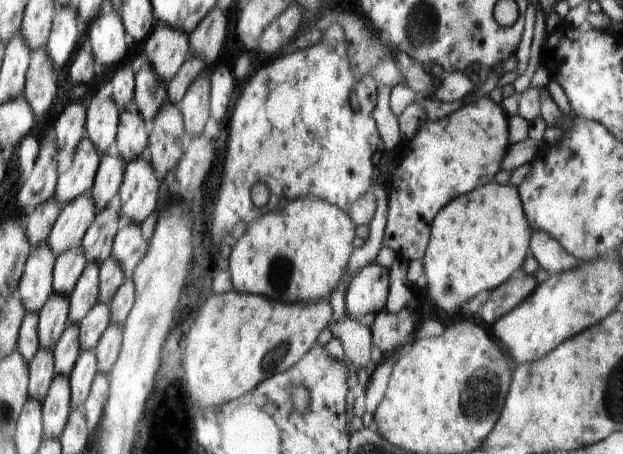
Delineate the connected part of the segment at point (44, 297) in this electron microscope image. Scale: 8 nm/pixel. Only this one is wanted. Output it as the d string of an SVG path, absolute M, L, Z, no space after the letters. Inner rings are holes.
M39 245L28 259L24 278L17 293L27 313L41 313L55 293L54 273L58 257L51 245Z

